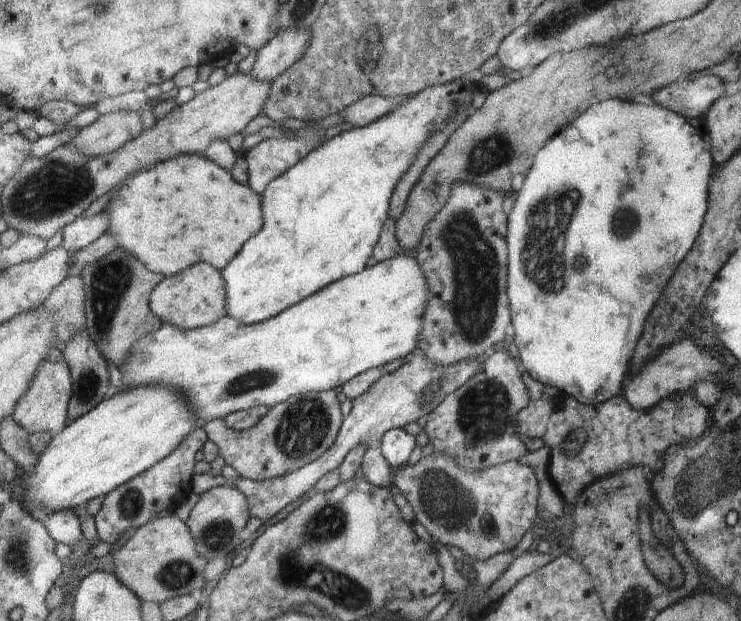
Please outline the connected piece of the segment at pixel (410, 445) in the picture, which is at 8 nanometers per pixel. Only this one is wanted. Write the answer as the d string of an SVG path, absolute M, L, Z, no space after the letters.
M391 429L381 439L380 450L392 469L405 466L416 448L416 438L403 429Z

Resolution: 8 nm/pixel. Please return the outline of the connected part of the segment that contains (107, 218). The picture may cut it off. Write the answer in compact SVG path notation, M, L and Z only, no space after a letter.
M108 208L96 216L85 218L80 216L73 224L63 231L62 248L72 255L84 250L97 242L104 234L111 230L111 214Z

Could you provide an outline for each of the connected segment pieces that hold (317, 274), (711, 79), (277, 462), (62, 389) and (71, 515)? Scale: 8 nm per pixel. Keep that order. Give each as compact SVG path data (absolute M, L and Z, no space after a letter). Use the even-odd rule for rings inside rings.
M448 82L444 85L437 85L413 95L404 98L403 104L393 109L387 116L377 119L373 124L366 127L355 127L348 132L342 132L338 136L322 143L320 147L299 162L295 167L290 168L285 175L278 176L265 189L263 195L263 211L265 212L265 227L258 232L257 236L250 239L235 259L230 260L227 267L220 270L221 276L225 282L225 314L233 320L244 325L254 325L263 321L273 319L274 316L281 315L283 311L301 303L302 300L309 299L322 288L329 287L330 284L337 283L338 280L344 279L350 274L356 274L365 271L368 258L372 254L372 248L375 248L381 237L381 229L385 227L385 221L389 216L389 208L392 206L392 195L396 190L397 184L400 183L401 177L408 171L410 164L415 160L417 151L421 147L427 136L432 131L437 131L445 126L446 120L449 119L449 113L457 105L466 105L472 112L474 107L471 103L472 93L480 88L479 82Z
M704 76L696 80L676 80L655 91L651 97L656 105L697 119L705 115L711 105L725 94L723 82L716 76Z
M307 391L292 396L283 403L268 408L263 418L244 431L230 429L223 420L205 422L202 428L219 449L224 462L231 465L240 477L264 481L289 475L324 455L336 442L336 432L342 422L336 392Z
M45 359L41 363L35 380L26 395L18 402L13 416L30 434L37 431L50 431L52 434L62 433L69 425L70 400L72 400L73 370L63 362Z
M74 509L50 514L45 524L57 544L74 548L85 538L81 519Z

